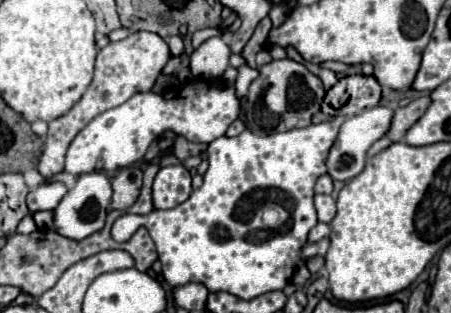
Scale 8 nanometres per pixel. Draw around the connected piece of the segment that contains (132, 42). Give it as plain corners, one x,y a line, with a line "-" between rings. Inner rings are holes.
135,32
129,38
121,42
109,42
103,50
99,50
97,62
95,62
95,76
87,92
83,94
83,98
67,114
49,122
49,134
47,134
47,140
39,158
39,166
37,166
39,172
47,178
61,172
67,146
77,136
77,132
85,128
101,112
121,106
123,102
127,102
131,96
139,92
149,92
157,76
161,74
163,66
167,64
167,60
169,60
167,42
153,32

